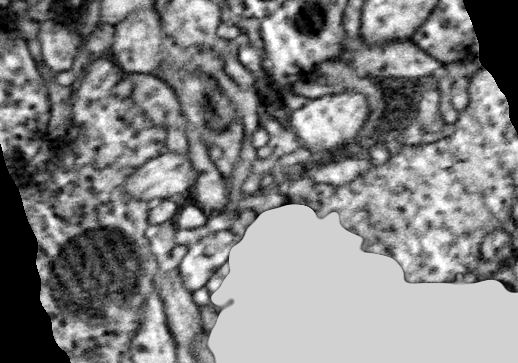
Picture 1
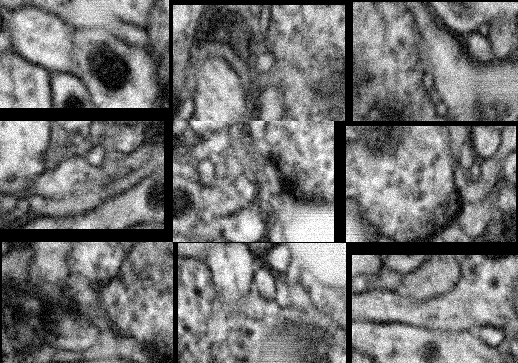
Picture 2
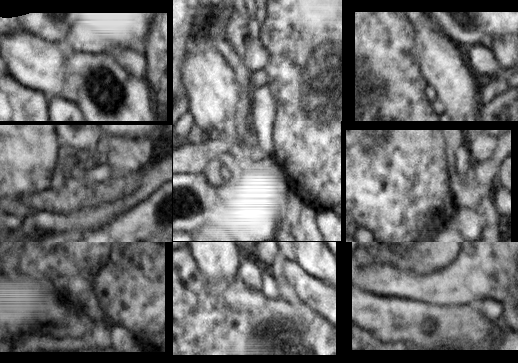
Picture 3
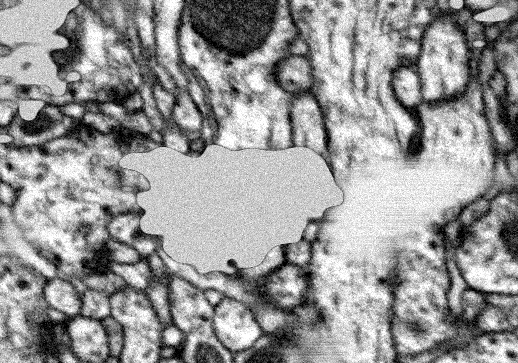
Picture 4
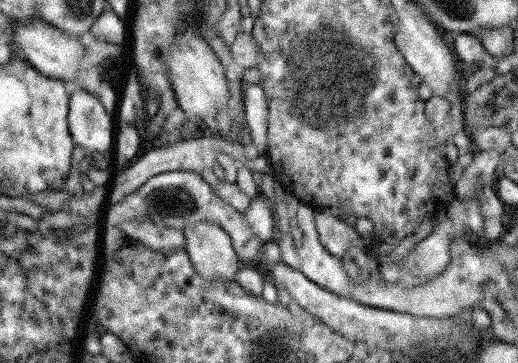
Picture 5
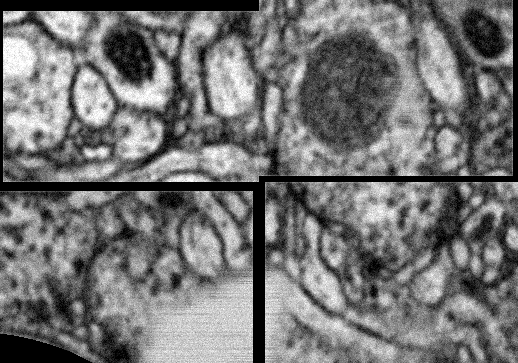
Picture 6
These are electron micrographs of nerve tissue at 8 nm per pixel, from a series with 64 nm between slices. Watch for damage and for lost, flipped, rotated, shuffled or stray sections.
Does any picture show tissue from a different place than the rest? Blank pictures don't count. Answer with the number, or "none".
4

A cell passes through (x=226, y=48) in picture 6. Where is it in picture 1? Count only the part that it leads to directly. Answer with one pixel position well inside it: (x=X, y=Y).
(x=336, y=120)

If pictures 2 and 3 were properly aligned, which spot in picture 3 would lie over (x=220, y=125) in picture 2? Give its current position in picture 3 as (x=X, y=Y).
(x=227, y=125)

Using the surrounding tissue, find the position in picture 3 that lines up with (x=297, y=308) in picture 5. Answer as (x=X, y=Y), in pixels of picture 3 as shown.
(x=297, y=302)

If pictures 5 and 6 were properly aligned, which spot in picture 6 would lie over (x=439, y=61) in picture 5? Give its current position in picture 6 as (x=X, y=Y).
(x=457, y=92)

